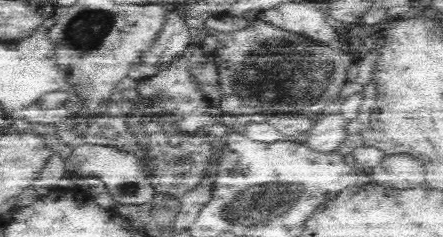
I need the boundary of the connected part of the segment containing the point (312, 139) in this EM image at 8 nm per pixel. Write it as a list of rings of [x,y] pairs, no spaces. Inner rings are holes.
[[[321,114],[315,126],[307,132],[307,146],[323,153],[331,153],[335,148],[344,144],[349,132],[349,121],[344,114]]]

